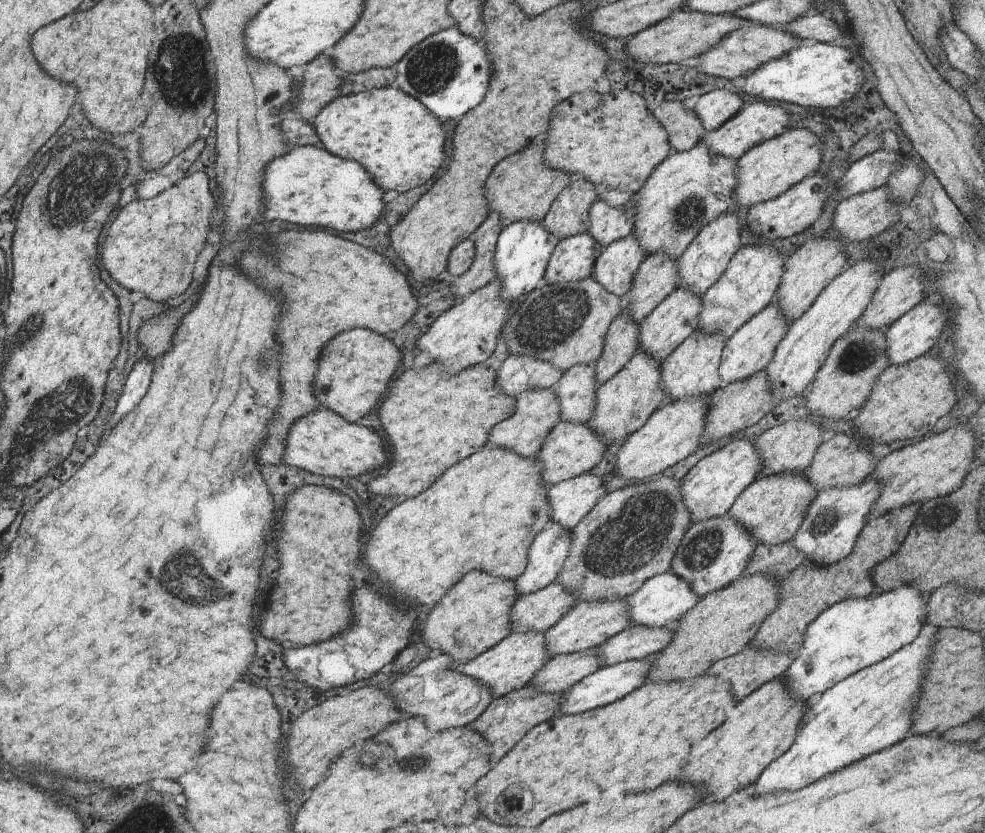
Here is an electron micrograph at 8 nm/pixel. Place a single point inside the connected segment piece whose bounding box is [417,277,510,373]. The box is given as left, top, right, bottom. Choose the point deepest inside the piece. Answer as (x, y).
(466, 333)

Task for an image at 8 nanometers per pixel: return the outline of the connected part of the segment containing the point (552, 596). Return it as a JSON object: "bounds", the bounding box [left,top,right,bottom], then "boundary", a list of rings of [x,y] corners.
{"bounds":[512,581,578,633],"boundary":[[[558,581],[533,593],[519,595],[512,610],[513,632],[545,633],[576,603],[578,603],[577,596]]]}

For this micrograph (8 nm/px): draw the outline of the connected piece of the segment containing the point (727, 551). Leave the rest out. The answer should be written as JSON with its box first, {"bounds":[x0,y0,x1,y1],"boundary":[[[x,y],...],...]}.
{"bounds":[671,514,759,597],"boundary":[[[728,514],[692,523],[671,562],[671,570],[687,580],[700,597],[723,589],[742,576],[759,542],[747,528]]]}

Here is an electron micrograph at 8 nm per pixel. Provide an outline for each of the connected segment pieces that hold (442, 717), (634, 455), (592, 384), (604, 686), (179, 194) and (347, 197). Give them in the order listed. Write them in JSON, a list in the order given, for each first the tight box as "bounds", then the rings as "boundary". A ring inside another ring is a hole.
[{"bounds":[388,653,496,732],"boundary":[[[434,653],[413,670],[396,679],[388,691],[395,696],[395,704],[404,714],[404,720],[410,717],[424,717],[430,732],[440,732],[473,724],[491,706],[496,699],[491,688],[452,666],[452,655]]]},{"bounds":[614,396,712,481],"boundary":[[[689,396],[664,402],[642,428],[628,435],[628,439],[619,448],[614,472],[626,480],[646,481],[660,476],[662,470],[696,452],[701,446],[712,396]]]},{"bounds":[555,364,597,424],"boundary":[[[594,364],[571,366],[555,386],[561,404],[561,420],[588,424],[596,408],[597,388]]]},{"bounds":[558,653,660,715],"boundary":[[[654,653],[643,659],[624,661],[615,665],[600,667],[596,672],[584,677],[570,690],[562,694],[563,698],[561,699],[561,708],[558,715],[583,713],[624,698],[646,682],[653,663],[660,656],[660,653]]]},{"bounds":[104,174,214,302],"boundary":[[[189,174],[171,188],[160,192],[150,199],[137,199],[122,207],[116,220],[108,228],[108,236],[104,240],[104,268],[108,274],[122,286],[130,290],[144,292],[154,302],[164,302],[168,298],[180,296],[192,282],[192,272],[198,254],[202,252],[212,218],[214,198],[210,194],[208,176],[206,174]]]},{"bounds":[265,146,386,232],"boundary":[[[297,146],[292,148],[288,156],[278,157],[268,164],[265,171],[265,195],[268,195],[268,210],[265,218],[266,222],[288,220],[300,226],[332,228],[336,232],[358,232],[374,226],[380,220],[386,204],[382,199],[384,193],[367,168],[358,161],[337,157],[323,146]]]}]

